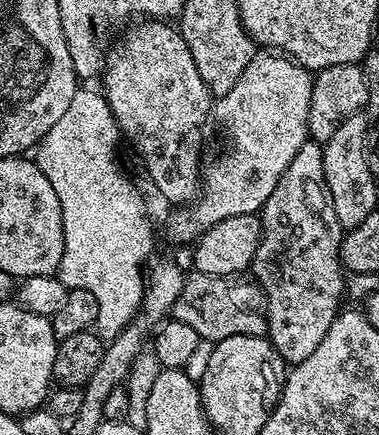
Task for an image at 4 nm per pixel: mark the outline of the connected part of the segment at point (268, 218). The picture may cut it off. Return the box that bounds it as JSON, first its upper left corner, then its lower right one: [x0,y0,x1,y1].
[250,140,345,364]

